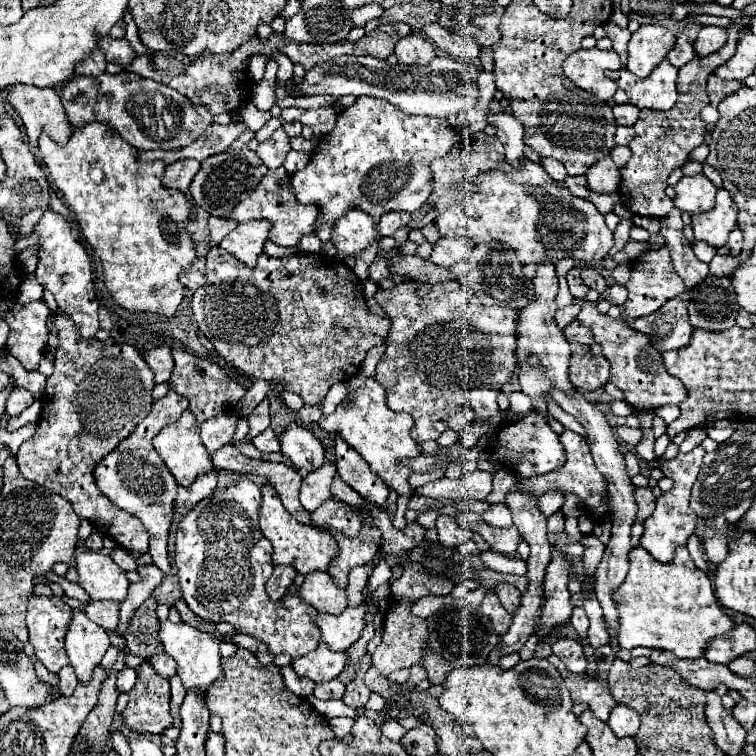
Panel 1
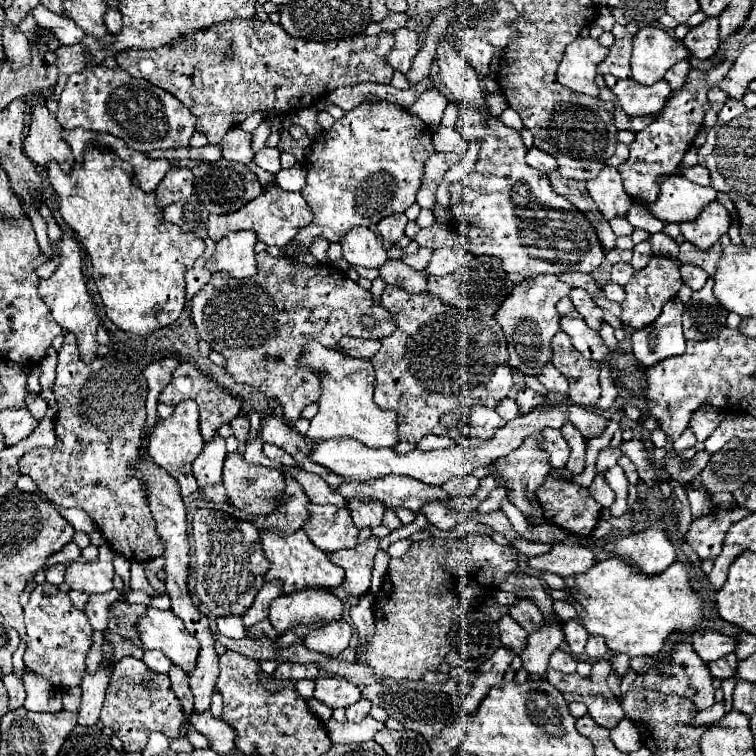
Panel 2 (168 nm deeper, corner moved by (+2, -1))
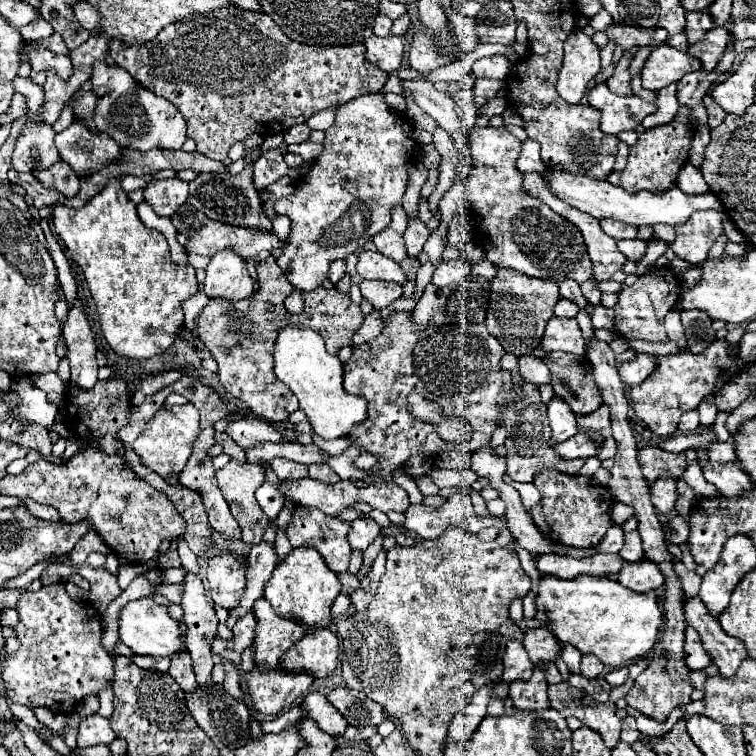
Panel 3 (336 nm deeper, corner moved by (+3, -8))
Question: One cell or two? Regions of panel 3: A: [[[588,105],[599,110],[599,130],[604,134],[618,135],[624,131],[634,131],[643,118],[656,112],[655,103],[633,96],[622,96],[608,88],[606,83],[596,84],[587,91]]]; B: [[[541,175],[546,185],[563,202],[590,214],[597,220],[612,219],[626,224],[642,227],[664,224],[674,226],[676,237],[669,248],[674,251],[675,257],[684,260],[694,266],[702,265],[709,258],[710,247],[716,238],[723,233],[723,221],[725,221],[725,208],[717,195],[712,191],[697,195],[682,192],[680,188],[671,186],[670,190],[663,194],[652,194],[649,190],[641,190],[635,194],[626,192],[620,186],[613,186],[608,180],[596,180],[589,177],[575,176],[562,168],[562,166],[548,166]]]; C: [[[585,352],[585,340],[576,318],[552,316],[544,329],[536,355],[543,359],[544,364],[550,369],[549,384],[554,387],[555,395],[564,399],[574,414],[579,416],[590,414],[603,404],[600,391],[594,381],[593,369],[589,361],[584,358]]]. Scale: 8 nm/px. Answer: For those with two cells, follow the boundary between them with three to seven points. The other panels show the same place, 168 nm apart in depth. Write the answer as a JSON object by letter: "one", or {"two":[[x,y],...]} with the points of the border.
{"A":"one","B":{"two":[[724,211],[716,209],[697,210],[687,220],[674,226]]},"C":{"two":[[543,358],[549,351],[554,350],[566,351],[583,358]]}}

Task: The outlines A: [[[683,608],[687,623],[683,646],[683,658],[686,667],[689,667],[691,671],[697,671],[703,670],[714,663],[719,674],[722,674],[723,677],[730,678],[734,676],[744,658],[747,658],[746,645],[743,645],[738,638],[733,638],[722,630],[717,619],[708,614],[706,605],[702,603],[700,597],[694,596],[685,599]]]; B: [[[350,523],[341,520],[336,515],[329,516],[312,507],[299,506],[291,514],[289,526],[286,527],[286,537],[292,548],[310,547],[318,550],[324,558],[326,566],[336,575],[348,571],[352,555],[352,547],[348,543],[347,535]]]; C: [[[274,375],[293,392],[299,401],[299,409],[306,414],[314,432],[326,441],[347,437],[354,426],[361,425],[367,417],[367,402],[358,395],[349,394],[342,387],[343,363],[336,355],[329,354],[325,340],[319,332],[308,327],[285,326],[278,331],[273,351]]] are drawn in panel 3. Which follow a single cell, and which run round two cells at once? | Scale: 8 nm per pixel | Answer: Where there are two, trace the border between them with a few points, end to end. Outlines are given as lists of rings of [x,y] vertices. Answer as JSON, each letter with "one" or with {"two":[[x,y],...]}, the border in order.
{"A":{"two":[[687,625],[689,624],[698,634],[701,645],[712,663]]},"B":"one","C":"one"}

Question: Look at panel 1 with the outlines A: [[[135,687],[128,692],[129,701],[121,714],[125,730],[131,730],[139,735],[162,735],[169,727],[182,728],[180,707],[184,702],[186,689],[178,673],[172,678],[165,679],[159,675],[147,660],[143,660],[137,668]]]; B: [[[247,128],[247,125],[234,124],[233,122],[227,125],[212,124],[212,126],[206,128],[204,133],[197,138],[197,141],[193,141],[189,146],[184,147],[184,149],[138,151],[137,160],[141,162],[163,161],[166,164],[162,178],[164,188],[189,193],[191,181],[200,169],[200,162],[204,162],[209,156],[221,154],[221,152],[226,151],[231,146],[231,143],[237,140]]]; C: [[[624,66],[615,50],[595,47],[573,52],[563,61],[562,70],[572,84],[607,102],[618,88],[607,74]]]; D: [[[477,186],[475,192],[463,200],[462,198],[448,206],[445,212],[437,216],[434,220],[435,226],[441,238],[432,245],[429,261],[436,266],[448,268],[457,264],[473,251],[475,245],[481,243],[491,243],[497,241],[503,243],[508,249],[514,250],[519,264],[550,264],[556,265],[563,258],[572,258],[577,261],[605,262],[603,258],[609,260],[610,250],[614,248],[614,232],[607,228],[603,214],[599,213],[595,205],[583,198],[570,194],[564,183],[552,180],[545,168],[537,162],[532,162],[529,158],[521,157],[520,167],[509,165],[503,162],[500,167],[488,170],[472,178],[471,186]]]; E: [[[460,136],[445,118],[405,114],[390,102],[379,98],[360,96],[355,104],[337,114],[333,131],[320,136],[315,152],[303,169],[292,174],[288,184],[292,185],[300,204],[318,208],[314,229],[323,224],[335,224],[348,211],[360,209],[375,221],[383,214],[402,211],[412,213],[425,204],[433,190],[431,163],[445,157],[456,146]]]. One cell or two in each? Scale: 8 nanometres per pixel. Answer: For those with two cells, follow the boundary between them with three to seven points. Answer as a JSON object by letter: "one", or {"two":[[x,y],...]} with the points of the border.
{"A":{"two":[[168,679],[170,691],[169,713],[174,726]]},"B":{"two":[[199,163],[195,159],[185,158],[166,165]]},"C":"one","D":{"two":[[441,237],[467,237],[475,244]]},"E":"one"}

